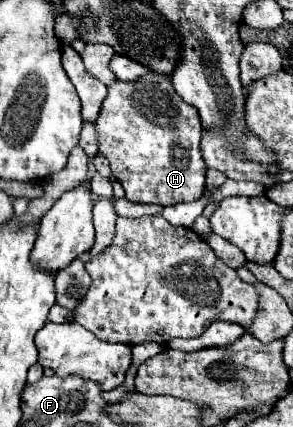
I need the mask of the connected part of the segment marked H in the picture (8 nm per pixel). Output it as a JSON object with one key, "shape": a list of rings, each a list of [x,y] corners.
{"shape":[[[149,72],[137,82],[111,84],[107,88],[107,98],[103,100],[103,106],[95,124],[99,134],[99,152],[109,158],[111,174],[121,182],[125,190],[125,198],[129,202],[173,206],[179,202],[197,200],[205,192],[207,166],[199,150],[203,126],[199,122],[197,110],[191,104],[181,100],[181,96],[171,86],[169,76]]]}

